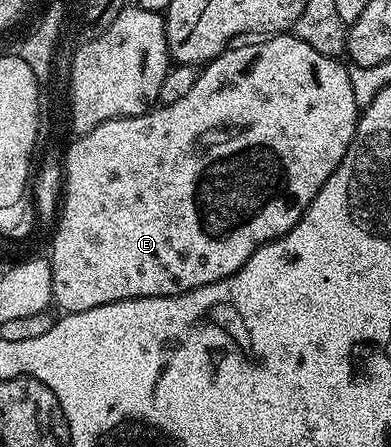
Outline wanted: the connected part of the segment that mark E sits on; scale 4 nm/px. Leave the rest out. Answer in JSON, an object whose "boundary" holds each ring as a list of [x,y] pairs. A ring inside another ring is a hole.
{"boundary":[[[267,35],[252,41],[255,41],[252,45],[239,43],[228,47],[218,57],[206,62],[199,69],[197,83],[193,83],[190,91],[177,99],[177,103],[152,107],[136,117],[114,117],[93,131],[76,136],[66,146],[67,190],[63,227],[49,241],[53,275],[51,295],[54,304],[59,304],[64,314],[89,311],[98,305],[132,301],[138,297],[176,297],[178,293],[188,293],[233,275],[251,258],[253,251],[285,235],[298,223],[309,203],[313,203],[317,191],[321,191],[341,159],[345,159],[345,151],[351,145],[361,112],[357,99],[353,99],[353,83],[349,83],[348,66],[342,65],[342,60],[321,55],[321,51],[313,51],[309,43],[294,35]]]}

